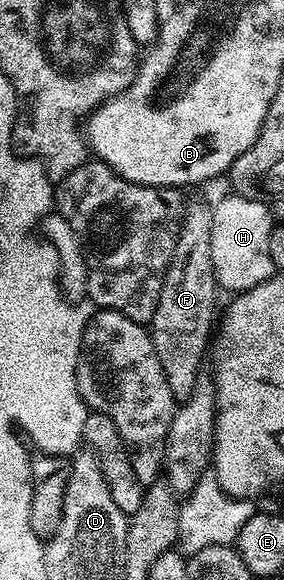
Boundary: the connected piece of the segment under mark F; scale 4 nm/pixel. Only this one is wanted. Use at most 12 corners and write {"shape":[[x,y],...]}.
{"shape":[[184,205],[151,321],[173,399],[188,399],[218,315],[212,207]]}

